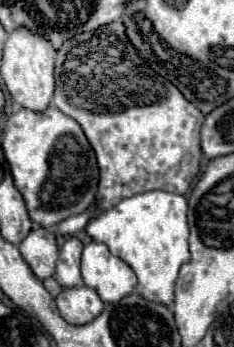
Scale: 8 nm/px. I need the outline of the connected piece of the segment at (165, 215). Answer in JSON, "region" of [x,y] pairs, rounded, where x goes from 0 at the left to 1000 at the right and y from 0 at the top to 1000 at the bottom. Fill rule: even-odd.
{"region":[[[628,550],[603,562],[543,568],[491,597],[423,614],[363,654],[372,677],[449,700],[466,723],[526,746],[585,793],[585,844],[620,862],[731,879],[748,798],[765,769],[808,741],[799,718],[799,573],[782,562],[714,550]]]}

